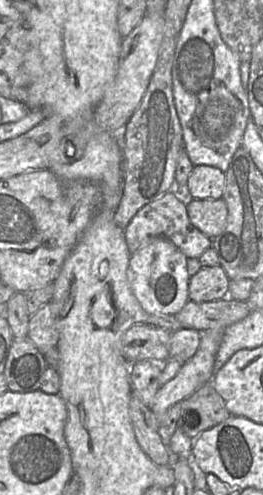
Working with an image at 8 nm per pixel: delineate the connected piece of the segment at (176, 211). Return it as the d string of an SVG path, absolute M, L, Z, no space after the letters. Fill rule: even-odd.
M168 191L141 207L124 228L124 235L131 254L135 253L144 242L153 237L162 237L169 240L187 258L199 258L205 250L212 248L212 239L192 225L187 215L185 202L173 191Z

